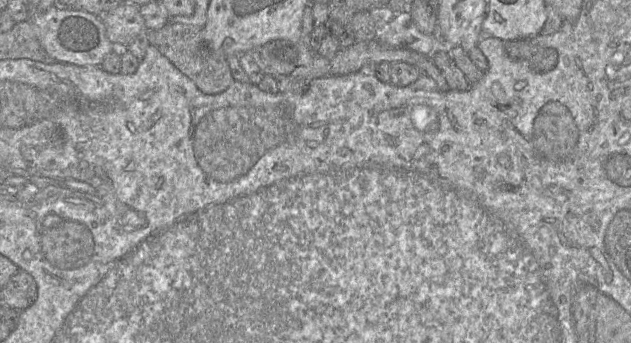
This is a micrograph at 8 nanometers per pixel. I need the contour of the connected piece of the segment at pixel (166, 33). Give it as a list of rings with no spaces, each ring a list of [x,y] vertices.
[[[168,22],[160,29],[149,30],[149,43],[177,69],[189,77],[205,94],[224,92],[234,81],[224,55],[210,49],[202,38],[202,28],[178,22]]]

